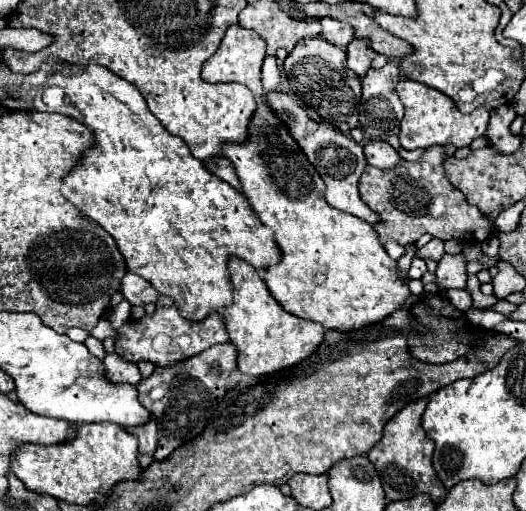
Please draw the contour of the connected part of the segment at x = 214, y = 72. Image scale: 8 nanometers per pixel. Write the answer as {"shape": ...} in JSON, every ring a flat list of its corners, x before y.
{"shape":[[238,24,230,26,226,30,226,36,220,42,220,48,204,62,202,66,202,80,216,84,216,82,238,82,244,84,252,90,252,94,256,98,260,98,264,94,262,82,260,82,260,68,266,56,266,42,252,30,242,28]]}

